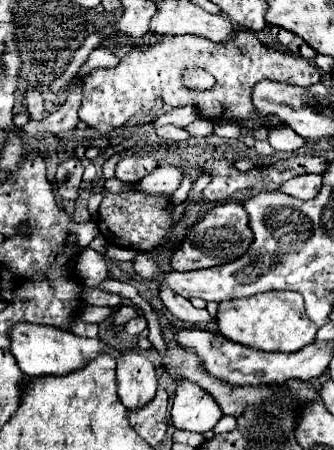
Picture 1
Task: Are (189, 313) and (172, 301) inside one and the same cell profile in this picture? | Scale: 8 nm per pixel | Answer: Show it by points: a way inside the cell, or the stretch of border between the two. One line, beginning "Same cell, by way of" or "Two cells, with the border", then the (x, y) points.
Same cell, by way of (180, 311)

